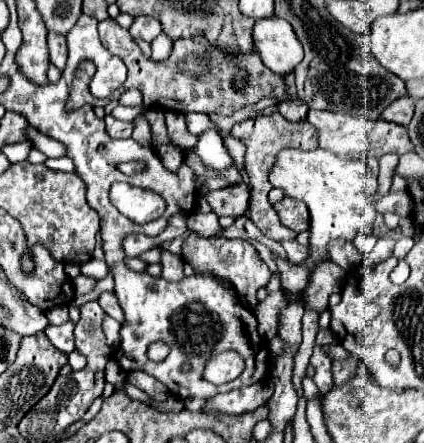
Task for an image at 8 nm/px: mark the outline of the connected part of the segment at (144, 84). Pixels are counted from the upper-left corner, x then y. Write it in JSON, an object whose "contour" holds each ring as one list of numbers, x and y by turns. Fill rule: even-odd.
{"contour":[[107,18,103,22,99,22,99,36,101,36,101,44,115,56,119,56,121,60,125,60,125,66,129,68,127,80,123,84,121,90,117,90,113,96,105,98,105,100,97,100,89,94,89,80,95,74,95,66,93,64,81,64,79,72,75,74,75,84,71,90,71,100,69,100,69,108,79,108,83,104,89,104,92,107,105,106,111,100,115,100,121,92,129,90,129,88,137,88,143,94,143,104,145,108,163,108,163,110,173,110,173,112,203,112,203,114,211,114,211,112,221,112,221,114,231,114,233,110,245,108,255,104,259,98,263,96,277,96,281,98,285,92,285,84,283,84,283,76,275,76,265,64,261,64,261,58,257,52,251,54,241,54,237,58,223,58,221,52,217,50,205,50,205,46,201,44,201,36,193,38,193,40,177,40,173,54,167,58,167,62,163,64,155,64,149,58,143,56,141,48,135,44,135,40,131,38,131,34,127,30,123,30,113,18],[189,56,201,56,206,66,203,76,195,76,183,70,183,64],[245,68,247,78,243,80,243,88,235,86,235,70]]}

